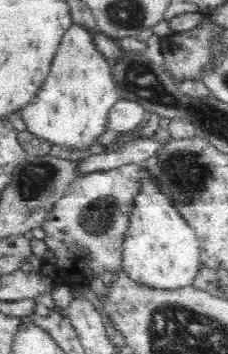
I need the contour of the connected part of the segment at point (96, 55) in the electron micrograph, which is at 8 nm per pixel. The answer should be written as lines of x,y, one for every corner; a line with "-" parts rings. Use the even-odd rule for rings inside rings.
73,25
65,33
59,45
46,85
43,85
37,99
22,111
22,119
26,123
28,132
36,135
40,140
47,141
52,147
61,147
68,151
81,153
91,151
93,145
99,143
99,139
109,131
111,108
120,100
112,77
111,66
112,63
105,60
93,45
92,35
82,26

